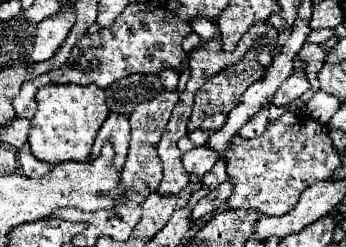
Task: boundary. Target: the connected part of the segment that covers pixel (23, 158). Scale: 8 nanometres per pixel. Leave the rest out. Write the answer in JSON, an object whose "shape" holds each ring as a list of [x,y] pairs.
{"shape":[[[28,143],[22,145],[16,155],[18,155],[18,163],[20,163],[22,173],[28,175],[28,177],[42,177],[42,175],[46,175],[46,173],[52,169],[52,165],[38,161],[38,159],[30,153],[30,145],[28,145]]]}

